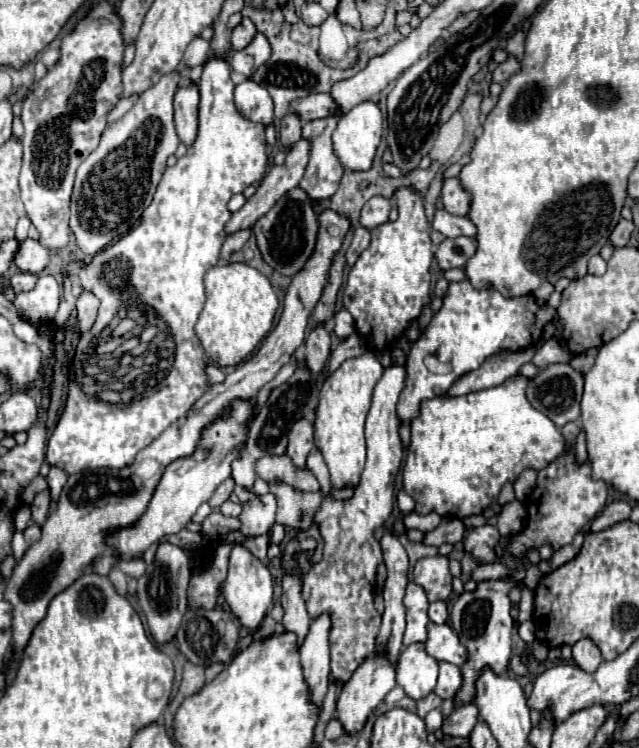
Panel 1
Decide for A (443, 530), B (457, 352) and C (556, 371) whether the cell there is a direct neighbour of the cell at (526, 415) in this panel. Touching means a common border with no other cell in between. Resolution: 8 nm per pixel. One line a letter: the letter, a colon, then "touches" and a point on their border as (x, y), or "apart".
A: touches (452, 517)
B: touches (426, 399)
C: touches (538, 409)

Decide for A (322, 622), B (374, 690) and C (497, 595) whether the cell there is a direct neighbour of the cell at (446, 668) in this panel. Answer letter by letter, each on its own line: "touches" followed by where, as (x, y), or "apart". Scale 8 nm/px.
A: apart
B: apart
C: touches (461, 682)

